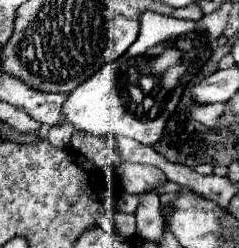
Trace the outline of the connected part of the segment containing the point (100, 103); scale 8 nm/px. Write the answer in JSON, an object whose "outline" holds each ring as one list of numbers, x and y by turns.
{"outline":[[121,62,105,64,97,74,93,74,87,82,83,82,77,90,73,90,67,96,67,100,63,104,63,114,65,114,67,122,71,122,75,128,79,128,87,134,93,134,93,136,129,136,129,138,141,142,143,146,155,146,163,138,165,126,176,112,182,90,174,91,167,100,164,105,167,114,165,111,162,114,161,111,155,120,139,120,131,112,127,112,125,98,123,98,121,84,119,84,119,72,121,72]]}

